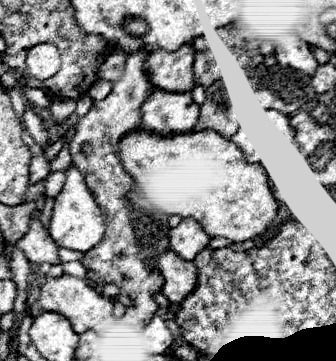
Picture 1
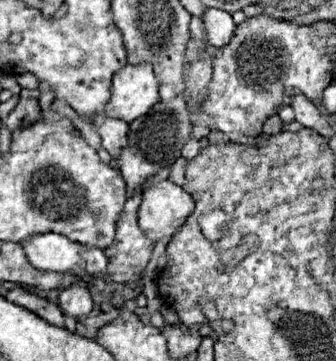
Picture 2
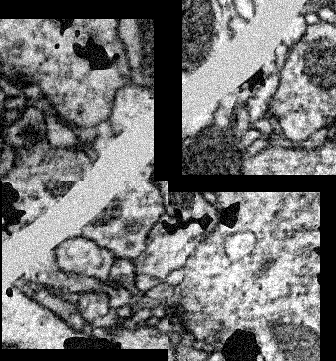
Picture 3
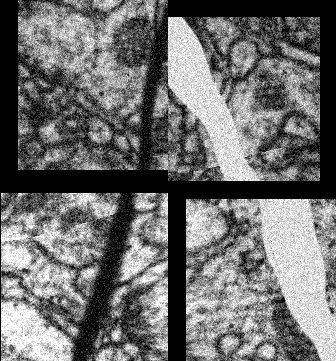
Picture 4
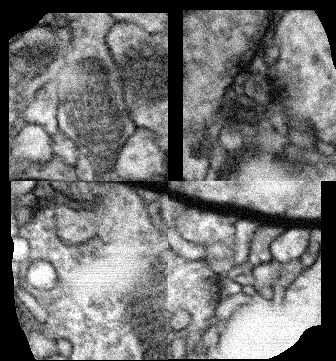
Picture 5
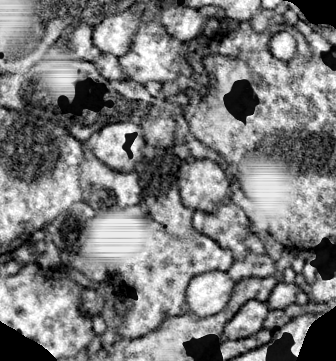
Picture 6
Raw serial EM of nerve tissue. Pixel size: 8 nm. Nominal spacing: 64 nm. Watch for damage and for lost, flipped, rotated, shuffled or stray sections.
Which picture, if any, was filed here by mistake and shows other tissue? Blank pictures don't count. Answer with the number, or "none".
1

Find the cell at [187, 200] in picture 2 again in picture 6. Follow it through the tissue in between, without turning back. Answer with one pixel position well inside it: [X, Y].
[204, 185]

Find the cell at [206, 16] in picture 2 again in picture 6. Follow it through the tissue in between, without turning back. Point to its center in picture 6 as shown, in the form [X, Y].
[115, 33]

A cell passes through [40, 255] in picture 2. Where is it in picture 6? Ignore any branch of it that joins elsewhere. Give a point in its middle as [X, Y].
[209, 293]

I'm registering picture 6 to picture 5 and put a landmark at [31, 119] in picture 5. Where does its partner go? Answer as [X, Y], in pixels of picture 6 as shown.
[88, 35]

